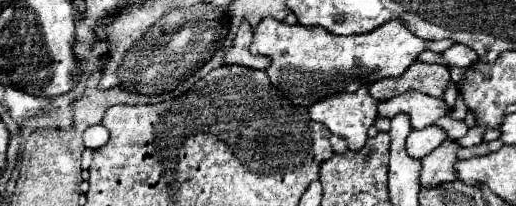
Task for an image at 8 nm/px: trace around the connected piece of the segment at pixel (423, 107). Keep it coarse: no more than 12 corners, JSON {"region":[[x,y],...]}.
{"region":[[409,90],[379,102],[379,116],[409,114],[411,126],[433,126],[453,114],[443,98]]}

